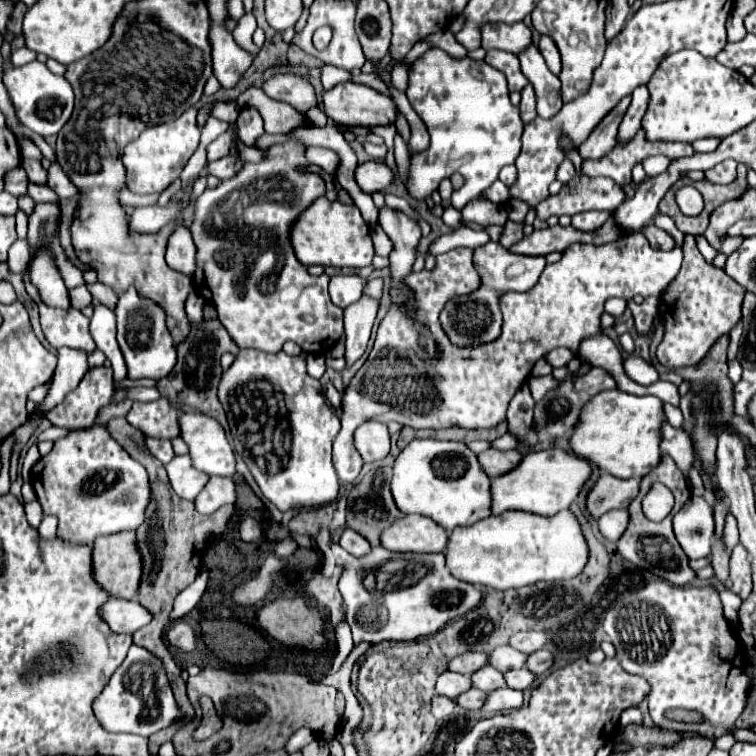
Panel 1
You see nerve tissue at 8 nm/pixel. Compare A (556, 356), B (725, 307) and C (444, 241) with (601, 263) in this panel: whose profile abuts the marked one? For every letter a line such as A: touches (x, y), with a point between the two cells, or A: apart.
A: touches (560, 347)
B: touches (676, 274)
C: touches (454, 248)

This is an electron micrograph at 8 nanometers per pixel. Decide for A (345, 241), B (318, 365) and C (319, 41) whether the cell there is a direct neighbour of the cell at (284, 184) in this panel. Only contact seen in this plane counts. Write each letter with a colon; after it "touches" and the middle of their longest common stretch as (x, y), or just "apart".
A: touches (291, 225)
B: touches (315, 353)
C: apart

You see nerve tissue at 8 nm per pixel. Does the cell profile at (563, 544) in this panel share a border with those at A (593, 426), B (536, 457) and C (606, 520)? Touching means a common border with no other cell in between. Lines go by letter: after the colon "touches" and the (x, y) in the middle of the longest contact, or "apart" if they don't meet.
A: apart
B: touches (530, 512)
C: apart

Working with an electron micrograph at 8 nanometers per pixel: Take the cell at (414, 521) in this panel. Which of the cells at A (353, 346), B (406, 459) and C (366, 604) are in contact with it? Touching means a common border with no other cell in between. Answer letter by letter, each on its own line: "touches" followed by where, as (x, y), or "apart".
A: apart
B: touches (429, 518)
C: touches (434, 554)

